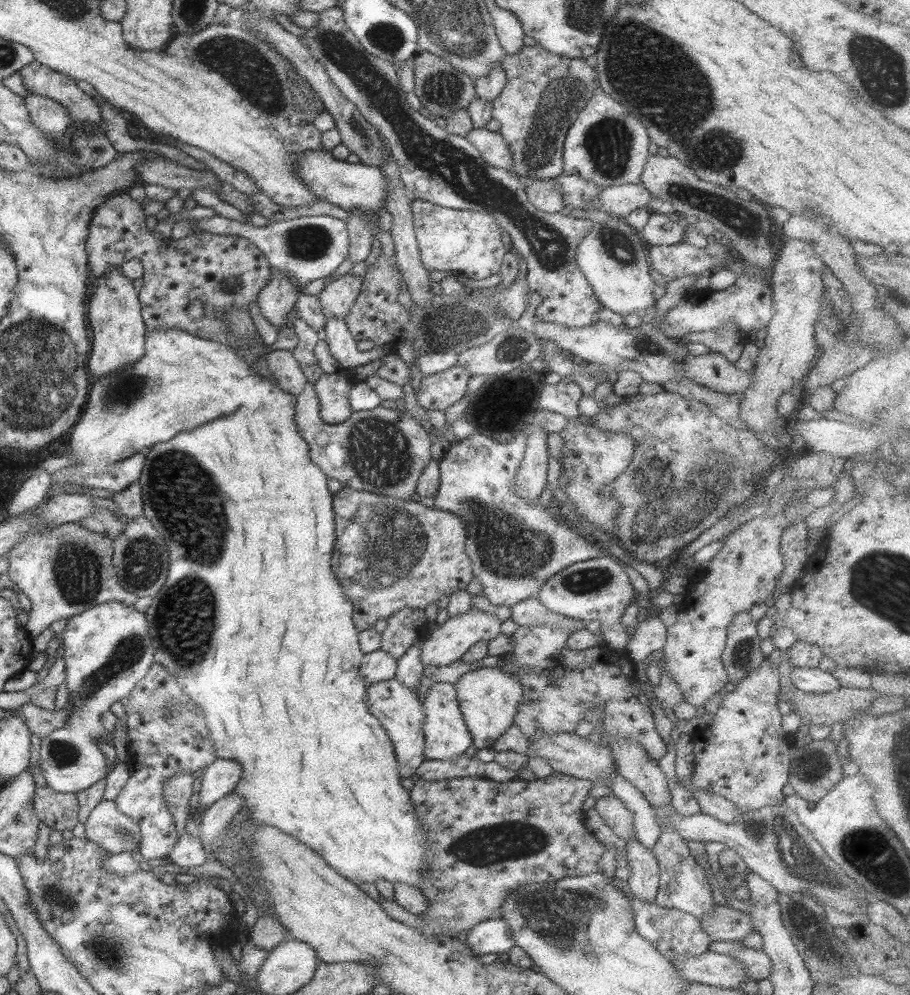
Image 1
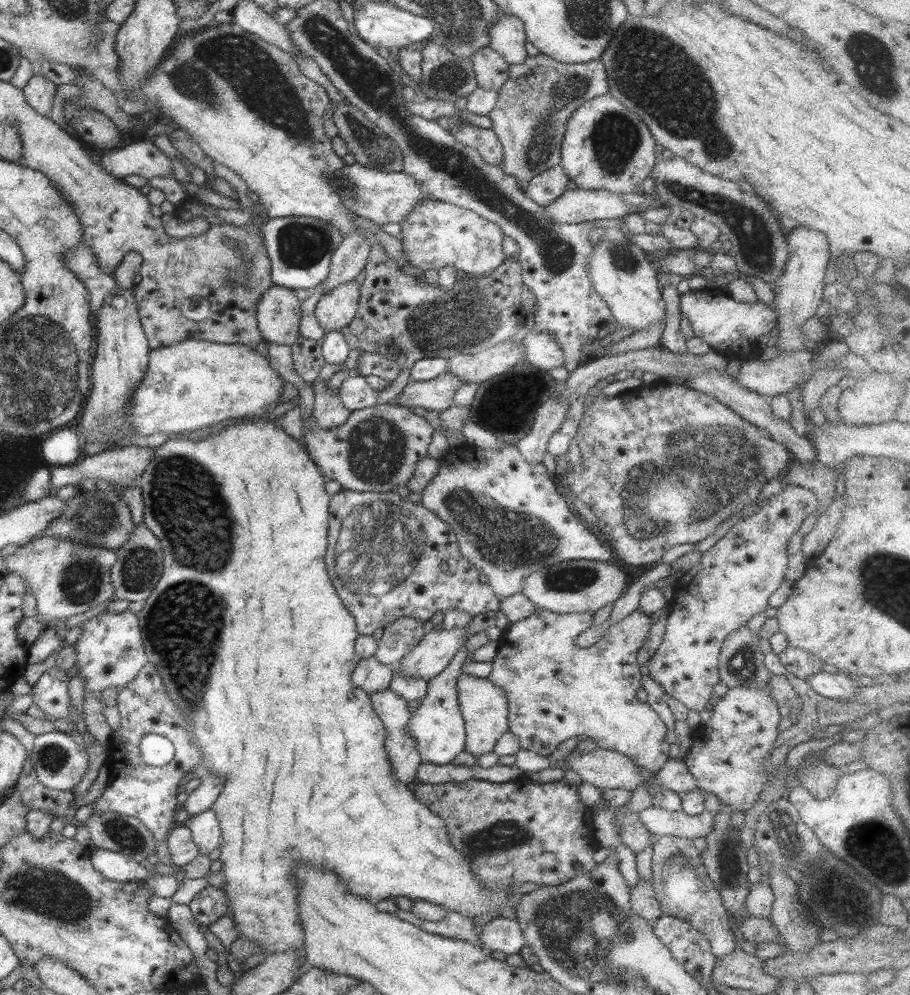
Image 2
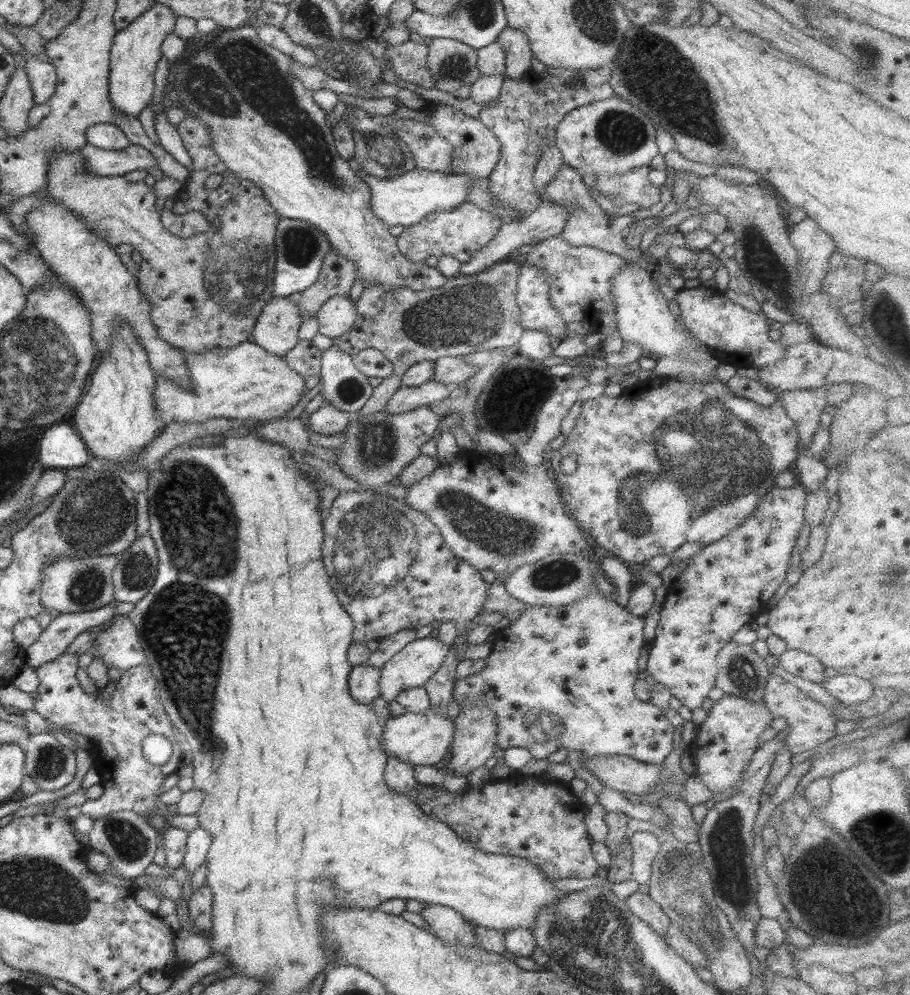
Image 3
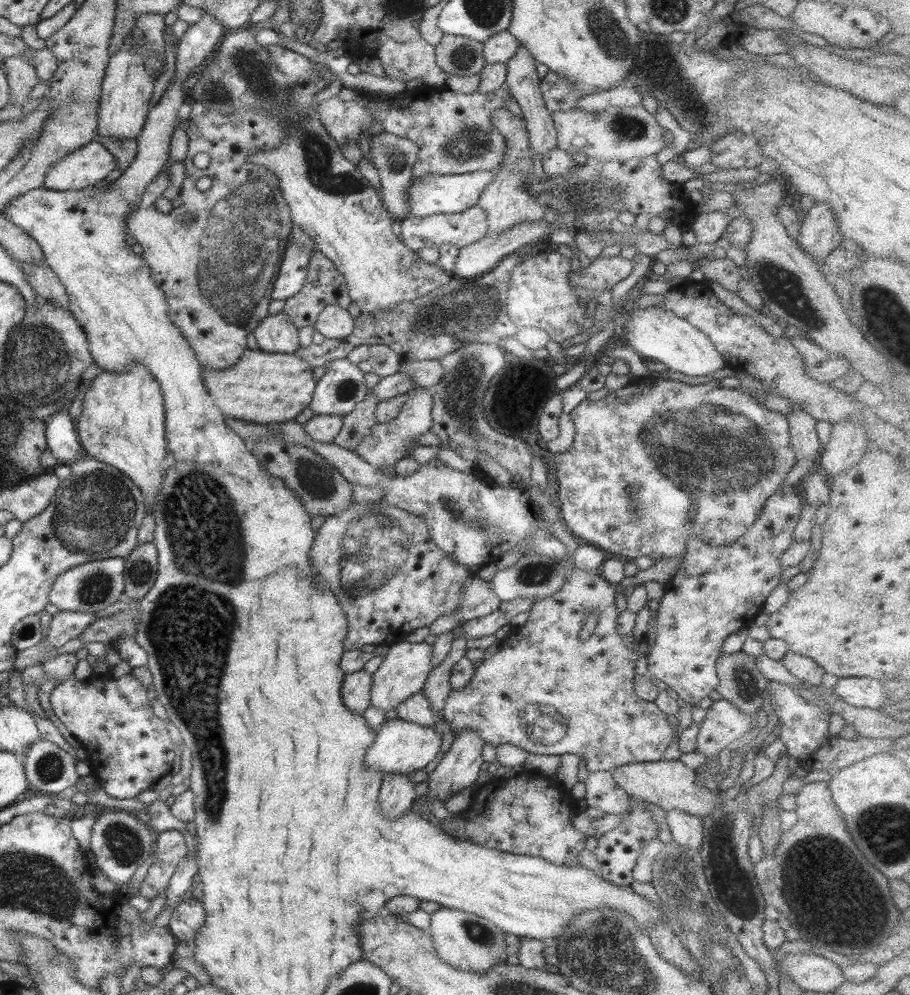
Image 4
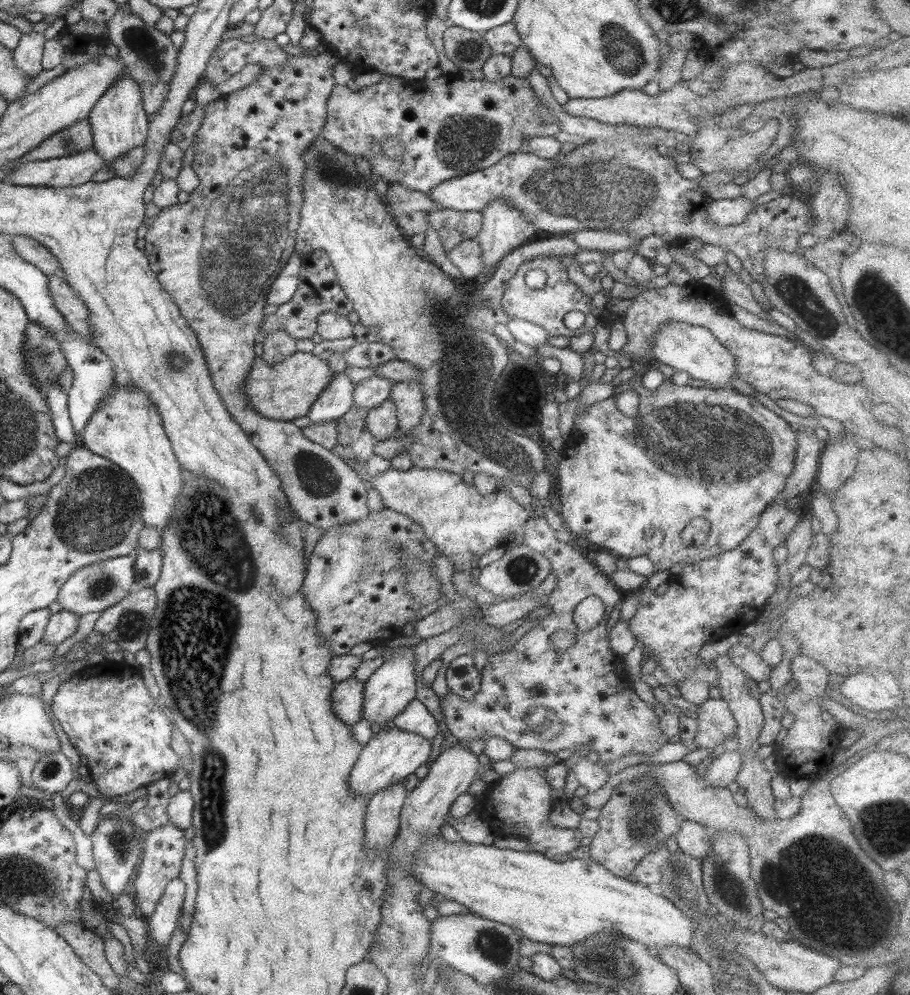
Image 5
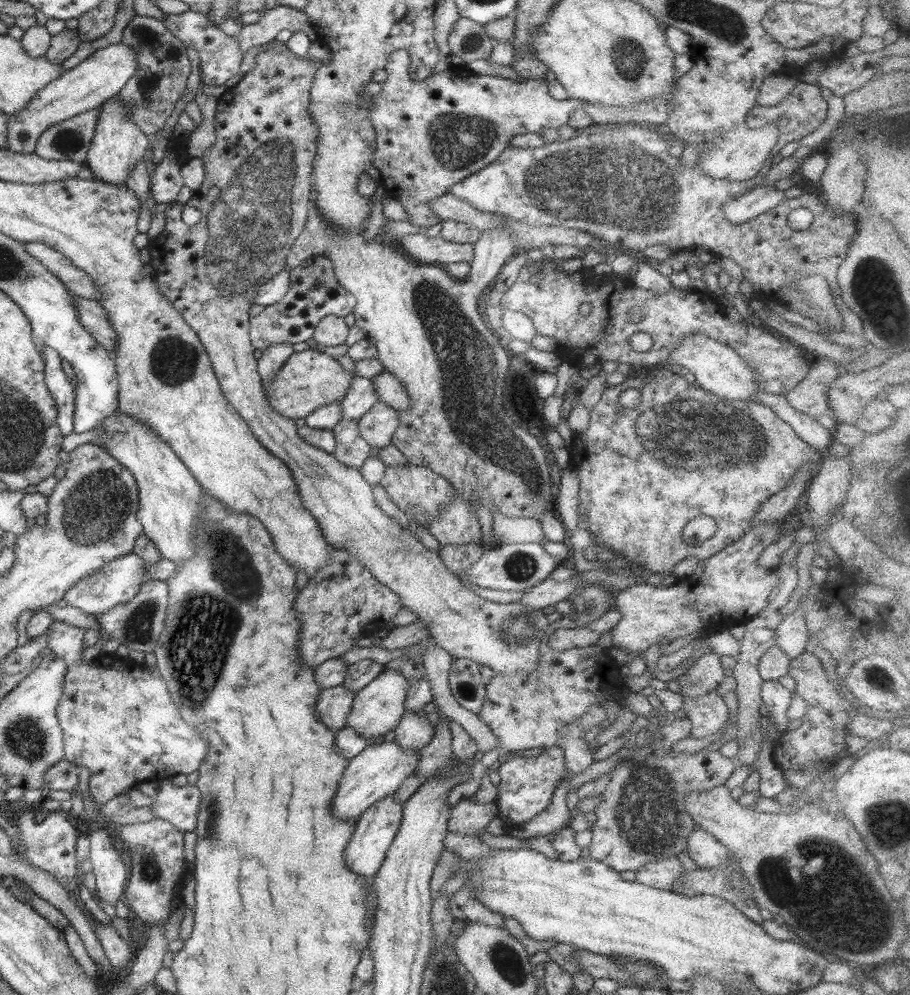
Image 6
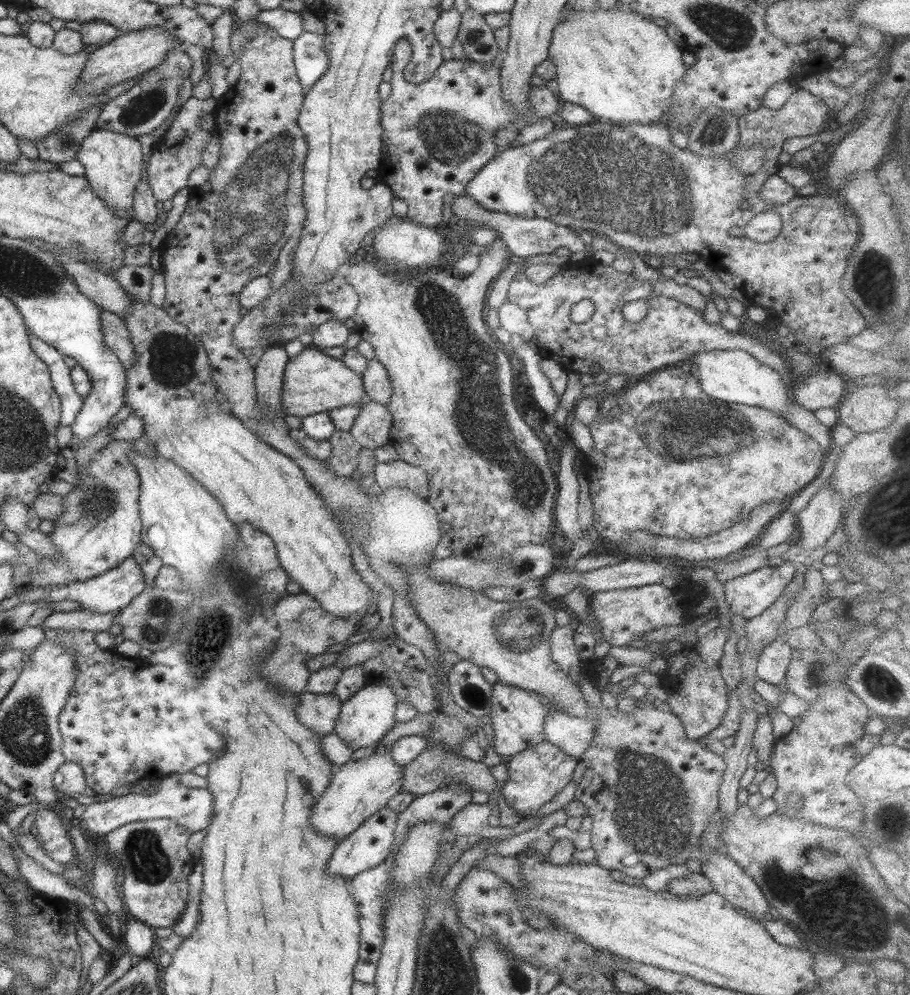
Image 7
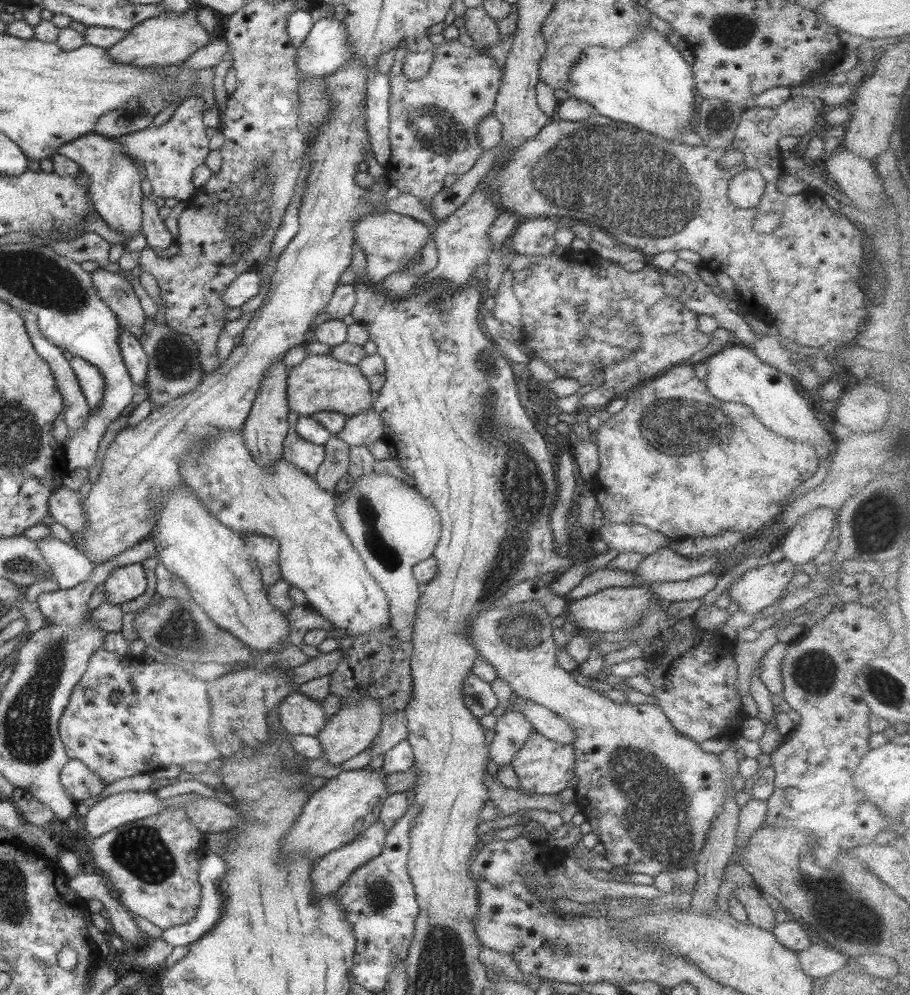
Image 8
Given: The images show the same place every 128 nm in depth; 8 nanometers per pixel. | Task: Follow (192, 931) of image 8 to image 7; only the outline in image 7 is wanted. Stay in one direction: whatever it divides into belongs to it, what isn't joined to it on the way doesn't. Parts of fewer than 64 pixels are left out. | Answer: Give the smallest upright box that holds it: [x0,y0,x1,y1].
[172,859,203,940]

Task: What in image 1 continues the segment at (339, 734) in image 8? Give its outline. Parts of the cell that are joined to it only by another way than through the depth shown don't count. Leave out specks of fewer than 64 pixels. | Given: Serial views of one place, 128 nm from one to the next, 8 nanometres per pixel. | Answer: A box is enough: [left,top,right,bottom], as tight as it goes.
[421,608,502,666]

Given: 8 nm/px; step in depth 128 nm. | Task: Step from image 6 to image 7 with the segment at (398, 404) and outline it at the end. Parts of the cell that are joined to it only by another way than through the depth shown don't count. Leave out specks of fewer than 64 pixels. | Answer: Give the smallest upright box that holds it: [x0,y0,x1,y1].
[361,357,393,405]

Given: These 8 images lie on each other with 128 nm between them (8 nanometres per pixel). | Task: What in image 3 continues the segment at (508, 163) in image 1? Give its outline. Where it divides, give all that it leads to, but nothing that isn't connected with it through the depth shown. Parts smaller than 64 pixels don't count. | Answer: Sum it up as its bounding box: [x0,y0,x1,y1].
[414,102,501,178]

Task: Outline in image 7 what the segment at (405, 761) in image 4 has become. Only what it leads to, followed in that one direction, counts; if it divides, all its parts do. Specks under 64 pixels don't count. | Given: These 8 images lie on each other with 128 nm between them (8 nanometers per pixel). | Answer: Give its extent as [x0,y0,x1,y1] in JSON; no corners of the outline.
[310,752,403,842]

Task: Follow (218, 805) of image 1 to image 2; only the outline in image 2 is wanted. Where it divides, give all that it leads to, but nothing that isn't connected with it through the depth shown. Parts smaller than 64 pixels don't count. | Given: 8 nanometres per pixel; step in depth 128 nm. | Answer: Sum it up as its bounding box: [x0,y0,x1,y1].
[185,809,223,855]

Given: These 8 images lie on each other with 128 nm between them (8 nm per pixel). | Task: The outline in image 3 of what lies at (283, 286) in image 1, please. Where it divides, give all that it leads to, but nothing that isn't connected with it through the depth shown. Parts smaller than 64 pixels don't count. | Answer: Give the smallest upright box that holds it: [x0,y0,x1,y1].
[251,296,301,357]

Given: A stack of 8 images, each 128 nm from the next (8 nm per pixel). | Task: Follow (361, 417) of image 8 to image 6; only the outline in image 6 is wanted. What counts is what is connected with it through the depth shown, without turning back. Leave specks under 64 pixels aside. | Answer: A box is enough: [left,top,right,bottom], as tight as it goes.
[358,402,400,449]

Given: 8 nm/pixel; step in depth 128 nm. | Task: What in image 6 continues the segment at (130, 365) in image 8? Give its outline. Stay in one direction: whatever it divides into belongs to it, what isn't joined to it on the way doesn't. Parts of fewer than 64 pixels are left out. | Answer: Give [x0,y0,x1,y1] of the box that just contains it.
[72,295,115,352]

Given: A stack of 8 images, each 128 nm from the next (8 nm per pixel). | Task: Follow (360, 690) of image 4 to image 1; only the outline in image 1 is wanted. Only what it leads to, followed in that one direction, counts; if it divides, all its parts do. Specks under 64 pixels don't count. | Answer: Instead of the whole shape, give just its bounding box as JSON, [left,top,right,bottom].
[360,649,398,686]

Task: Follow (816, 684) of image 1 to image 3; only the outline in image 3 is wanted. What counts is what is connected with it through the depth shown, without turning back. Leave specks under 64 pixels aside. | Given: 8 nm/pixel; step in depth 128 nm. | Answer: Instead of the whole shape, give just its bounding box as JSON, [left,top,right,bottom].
[821,674,875,705]

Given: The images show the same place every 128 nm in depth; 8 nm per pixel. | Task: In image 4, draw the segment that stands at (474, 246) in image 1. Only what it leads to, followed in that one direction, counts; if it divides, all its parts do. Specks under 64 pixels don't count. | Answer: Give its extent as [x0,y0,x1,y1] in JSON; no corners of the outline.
[401,206,489,254]

